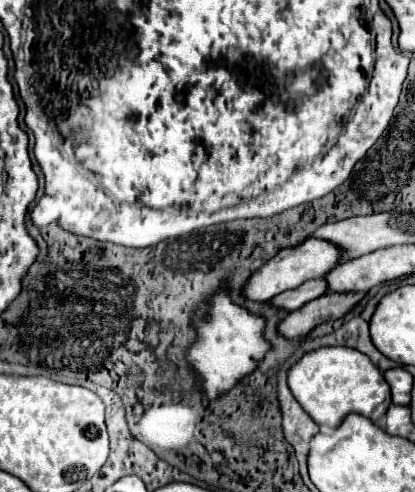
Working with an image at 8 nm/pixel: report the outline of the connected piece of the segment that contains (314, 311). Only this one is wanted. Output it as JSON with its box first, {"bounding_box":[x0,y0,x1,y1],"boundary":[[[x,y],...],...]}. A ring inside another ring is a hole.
{"bounding_box":[280,291,366,339],"boundary":[[[366,291],[360,293],[326,293],[304,307],[288,313],[288,317],[280,323],[280,333],[288,339],[296,339],[308,335],[316,325],[326,323],[330,319],[340,319],[348,311],[352,311],[362,299]]]}

